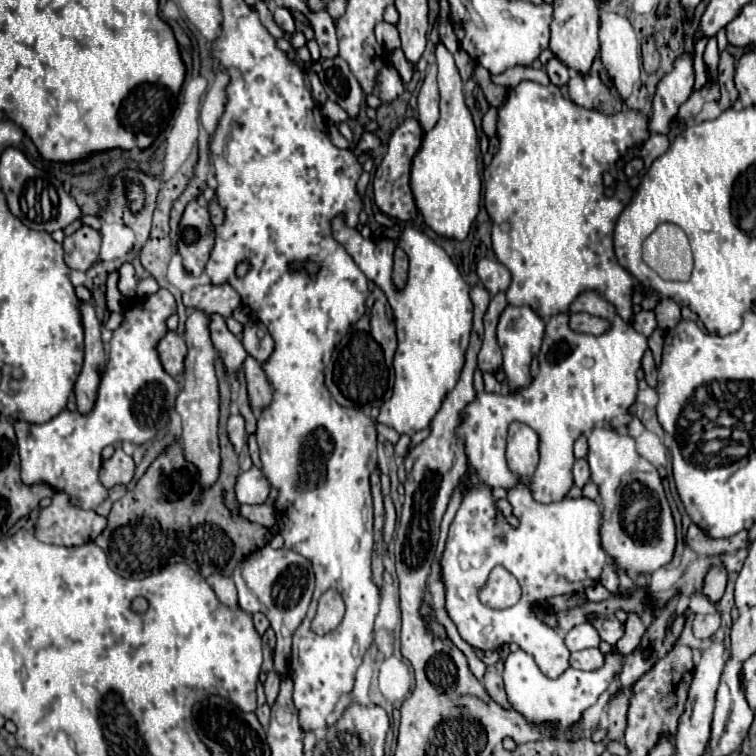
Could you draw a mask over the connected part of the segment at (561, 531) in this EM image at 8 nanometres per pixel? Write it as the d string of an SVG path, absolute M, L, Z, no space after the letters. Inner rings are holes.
M478 482L468 490L464 496L448 532L446 548L442 558L440 558L440 570L442 570L442 582L446 588L446 612L450 620L456 624L460 636L474 648L478 650L498 650L504 644L518 644L524 652L532 654L540 670L548 678L558 678L568 666L570 666L570 650L564 644L564 638L550 626L546 626L534 608L546 606L546 602L554 596L562 594L574 594L582 592L588 586L596 584L600 580L604 562L606 562L606 552L602 550L600 544L600 508L594 500L588 498L576 498L564 502L552 502L552 504L538 504L534 498L530 498L530 510L528 510L528 520L520 520L520 526L514 530L502 512L496 506L496 498L492 496L492 488L484 482ZM492 566L504 566L510 574L514 574L522 586L522 598L520 604L506 608L506 610L492 610L484 606L478 598L478 592L484 588L488 582L488 576L492 572Z

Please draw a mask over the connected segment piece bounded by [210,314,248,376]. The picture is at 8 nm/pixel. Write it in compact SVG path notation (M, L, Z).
M214 314L210 318L210 334L212 334L212 342L214 348L218 350L218 354L222 356L222 362L226 366L226 372L230 376L238 376L244 360L246 360L246 350L240 344L240 340L226 328L226 322L222 316Z

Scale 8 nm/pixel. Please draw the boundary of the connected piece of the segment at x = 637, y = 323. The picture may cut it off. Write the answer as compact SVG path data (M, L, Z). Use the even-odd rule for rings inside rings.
M638 312L638 314L634 314L634 318L630 320L632 322L632 326L638 330L638 332L642 332L644 336L650 336L654 330L656 330L656 318L654 318L654 312Z

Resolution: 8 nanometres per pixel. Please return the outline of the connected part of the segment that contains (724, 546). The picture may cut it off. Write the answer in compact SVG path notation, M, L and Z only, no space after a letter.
M696 524L688 526L686 532L686 546L692 548L698 554L706 554L706 556L718 556L730 550L738 550L738 548L746 548L748 546L748 532L738 532L732 538L724 538L724 540L712 540L708 538Z

